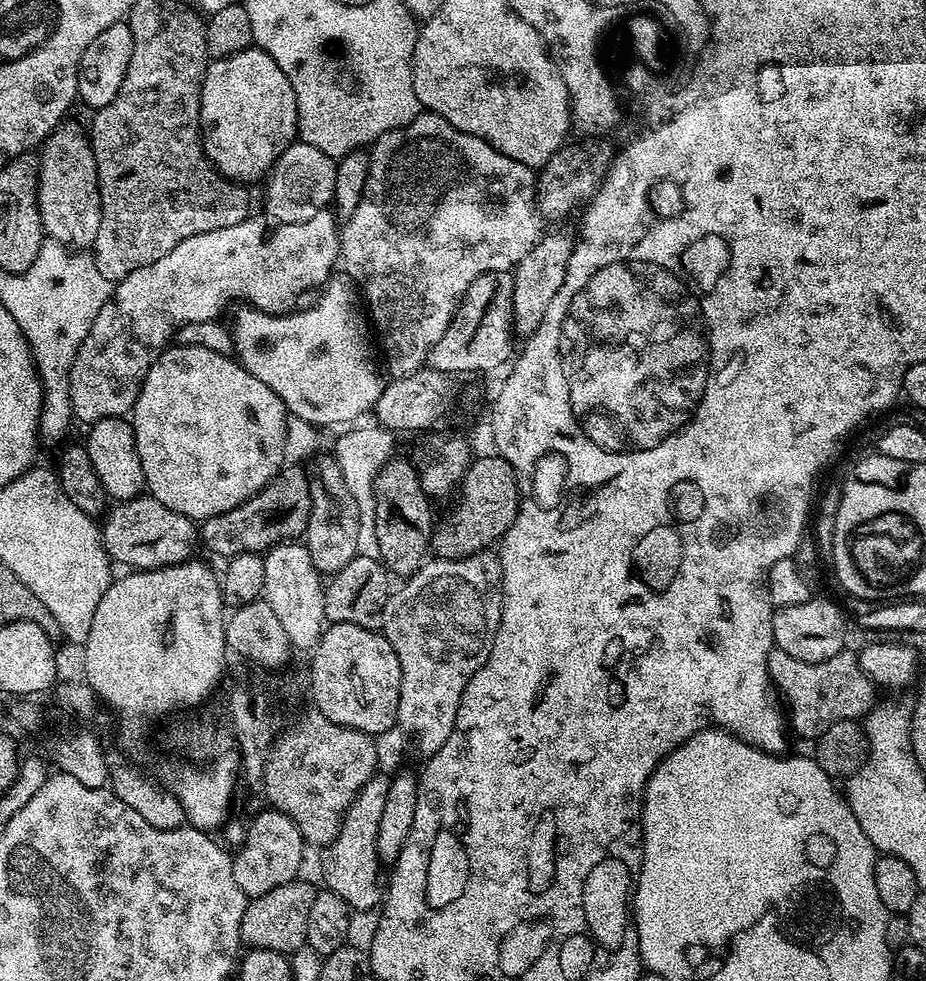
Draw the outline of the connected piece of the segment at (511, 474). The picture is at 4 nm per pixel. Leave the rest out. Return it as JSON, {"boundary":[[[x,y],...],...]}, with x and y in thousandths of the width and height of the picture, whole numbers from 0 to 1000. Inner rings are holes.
{"boundary":[[[539,463],[530,464],[515,464],[511,468],[487,511],[488,519],[476,530],[474,527],[468,537],[464,559],[472,568],[494,571],[530,560],[546,544],[546,540],[556,534],[564,513],[563,494],[549,468]]]}

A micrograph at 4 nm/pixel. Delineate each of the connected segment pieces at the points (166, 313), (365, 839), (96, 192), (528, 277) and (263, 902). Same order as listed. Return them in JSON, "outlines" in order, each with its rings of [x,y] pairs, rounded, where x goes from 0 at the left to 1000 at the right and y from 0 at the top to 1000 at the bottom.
{"outlines":[[[[354,212],[346,214],[343,218],[332,223],[330,226],[298,228],[295,233],[295,236],[289,241],[283,225],[269,222],[257,226],[257,230],[240,230],[235,234],[222,234],[222,239],[210,239],[210,243],[201,243],[197,247],[192,247],[192,251],[188,251],[188,255],[184,255],[184,259],[175,259],[175,263],[171,263],[171,267],[162,267],[158,271],[136,279],[136,283],[124,286],[121,303],[117,305],[114,312],[110,312],[110,316],[106,316],[106,324],[102,324],[102,332],[97,332],[97,340],[93,340],[89,353],[84,353],[84,361],[80,361],[80,373],[76,373],[76,410],[78,411],[79,425],[83,429],[92,428],[92,430],[109,428],[116,424],[137,425],[141,421],[143,415],[147,413],[149,392],[158,385],[162,373],[166,373],[166,369],[177,360],[177,356],[187,350],[190,337],[205,328],[238,326],[249,306],[259,306],[255,308],[262,308],[265,311],[282,314],[285,318],[306,320],[316,317],[323,311],[320,309],[323,308],[324,302],[330,301],[336,294],[343,293],[342,295],[344,295],[347,292],[353,291],[356,282],[360,280],[360,278],[357,279],[359,272],[362,269],[364,272],[367,265],[368,229],[365,227],[362,215]]],[[[407,789],[400,793],[400,797],[395,797],[395,801],[391,801],[391,805],[386,808],[371,828],[367,849],[348,869],[353,875],[349,904],[355,909],[365,911],[365,915],[373,917],[380,928],[387,925],[387,919],[393,919],[393,923],[402,928],[413,917],[413,897],[411,901],[409,897],[413,882],[406,859],[408,838],[413,835],[413,825],[417,819],[419,796],[418,790]]],[[[68,125],[59,135],[55,135],[44,150],[43,167],[41,163],[40,186],[42,188],[42,220],[49,238],[65,249],[71,249],[82,255],[98,252],[105,243],[109,226],[109,198],[105,186],[105,165],[102,161],[96,140],[80,126]]],[[[592,236],[584,240],[583,246],[559,267],[553,282],[555,283],[555,338],[558,344],[569,345],[585,332],[590,316],[603,296],[607,296],[611,283],[611,271],[618,258],[620,241],[613,236]]],[[[321,895],[297,904],[289,911],[271,916],[263,927],[260,961],[270,966],[294,967],[308,972],[320,970],[332,961],[335,924],[338,922],[342,908],[342,904],[328,898],[328,895]]]]}

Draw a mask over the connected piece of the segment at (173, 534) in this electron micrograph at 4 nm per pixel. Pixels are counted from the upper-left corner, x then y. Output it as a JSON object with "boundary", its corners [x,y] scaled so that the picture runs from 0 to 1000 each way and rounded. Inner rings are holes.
{"boundary":[[[163,504],[146,506],[144,510],[132,510],[120,515],[119,521],[110,530],[111,555],[118,568],[127,576],[139,575],[143,581],[157,579],[178,579],[185,575],[195,575],[208,566],[207,558],[214,555],[214,538],[204,526],[192,524],[192,520],[184,520],[184,516],[175,516]]]}

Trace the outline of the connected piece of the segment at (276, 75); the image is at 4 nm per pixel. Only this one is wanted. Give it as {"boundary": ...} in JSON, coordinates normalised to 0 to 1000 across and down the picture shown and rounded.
{"boundary":[[[273,47],[226,64],[216,97],[216,141],[220,145],[220,156],[246,183],[284,185],[288,180],[300,160],[321,142],[317,88],[313,88],[313,80],[305,75],[300,63],[296,63],[292,55]]]}

